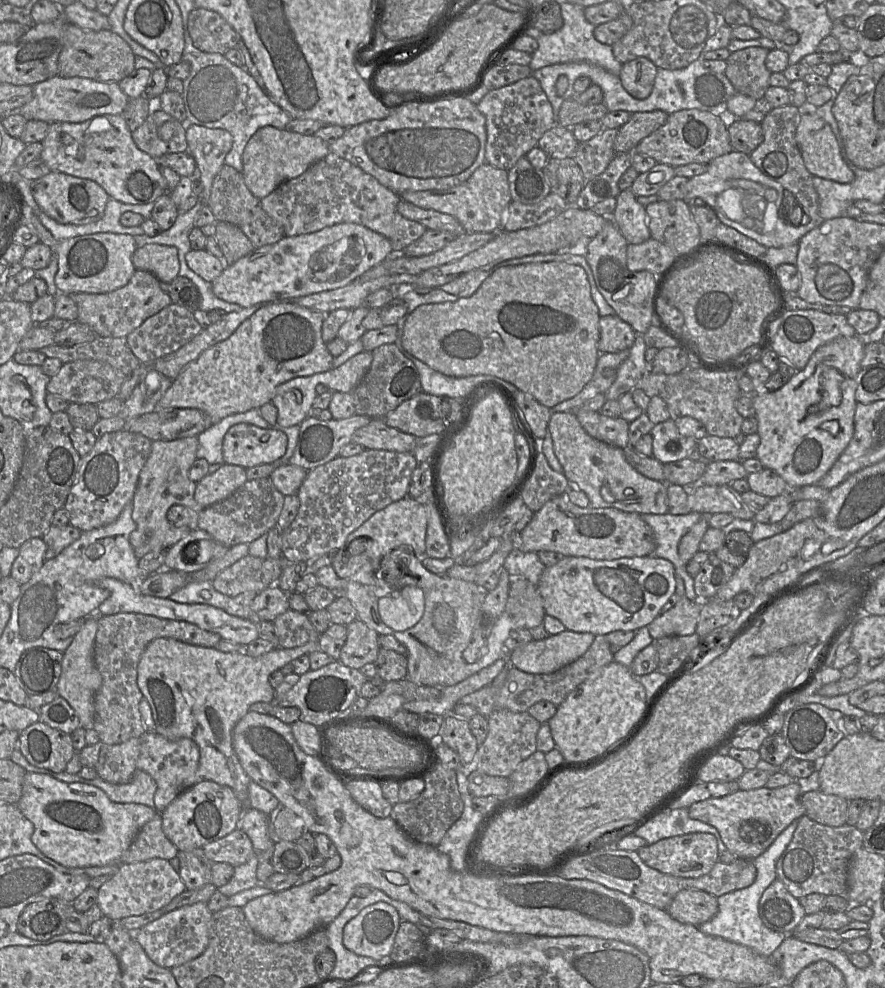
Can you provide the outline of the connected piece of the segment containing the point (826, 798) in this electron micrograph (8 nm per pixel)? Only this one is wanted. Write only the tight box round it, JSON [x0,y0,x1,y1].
[800,790,849,827]

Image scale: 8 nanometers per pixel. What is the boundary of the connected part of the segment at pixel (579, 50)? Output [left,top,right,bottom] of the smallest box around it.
[529,1,622,76]

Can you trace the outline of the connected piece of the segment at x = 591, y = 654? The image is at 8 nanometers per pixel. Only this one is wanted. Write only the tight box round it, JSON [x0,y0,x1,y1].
[458,636,614,718]

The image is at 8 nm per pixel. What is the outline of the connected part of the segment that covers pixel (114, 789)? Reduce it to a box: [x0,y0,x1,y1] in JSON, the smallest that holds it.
[44,769,157,808]

